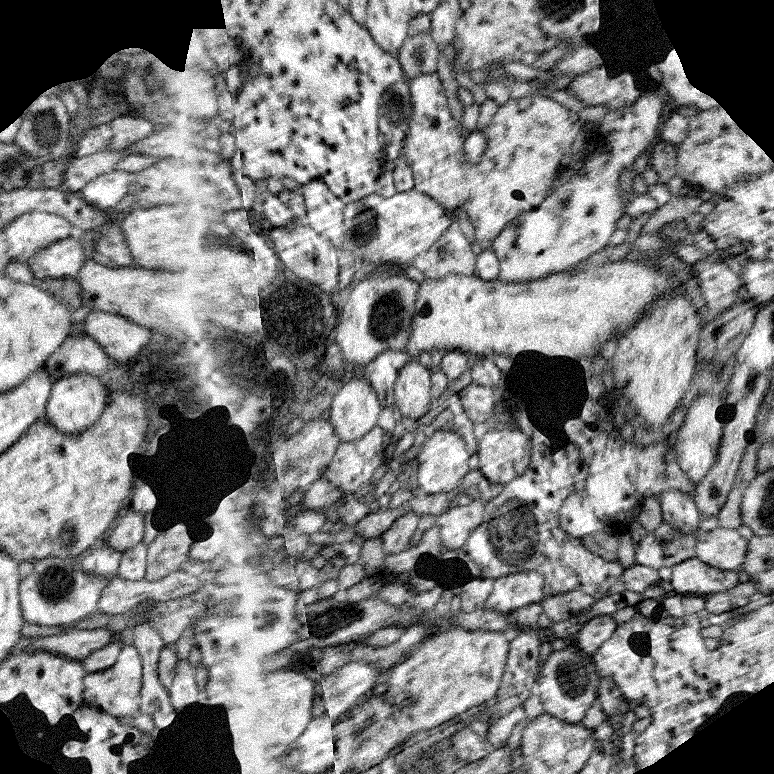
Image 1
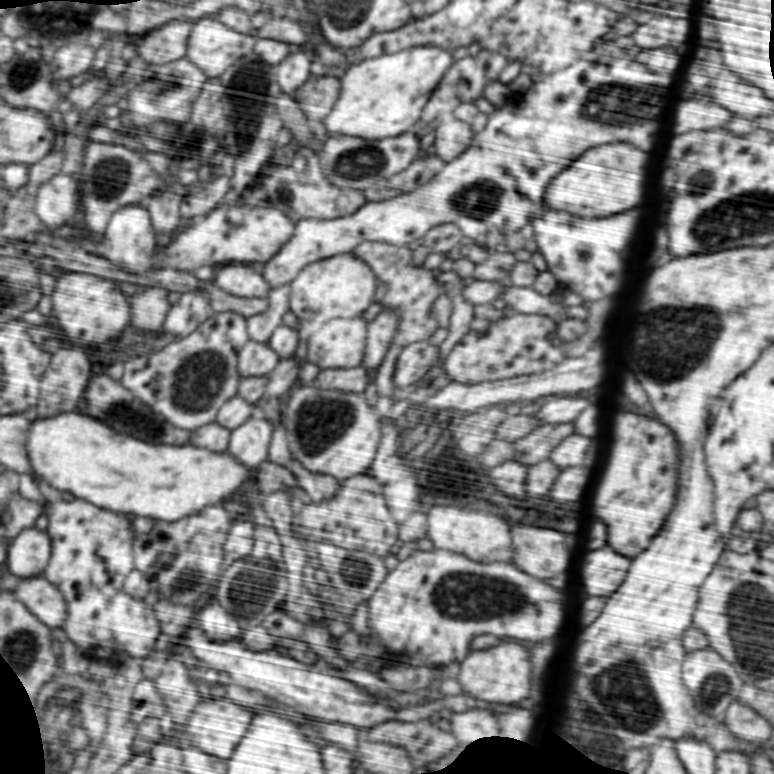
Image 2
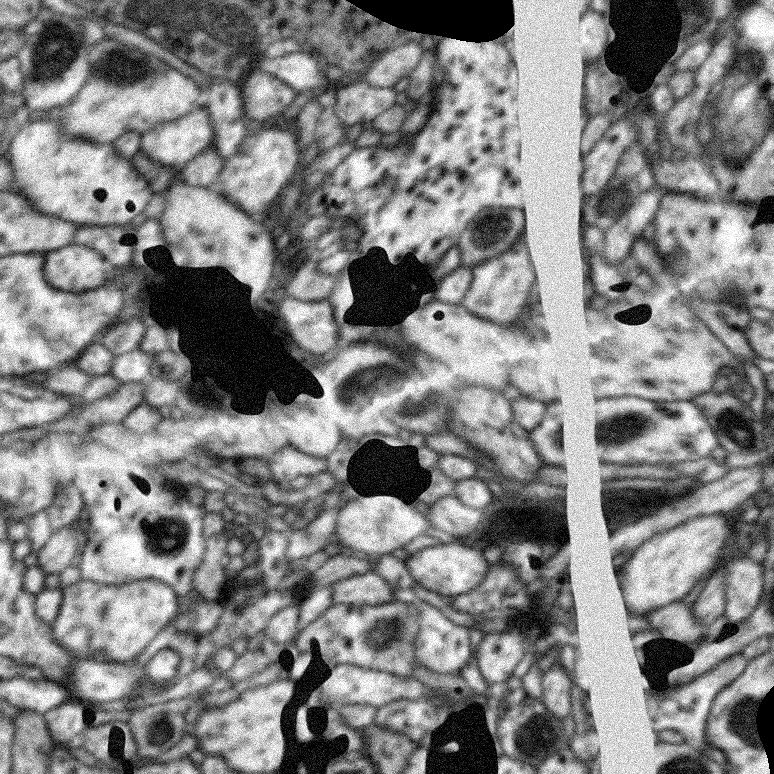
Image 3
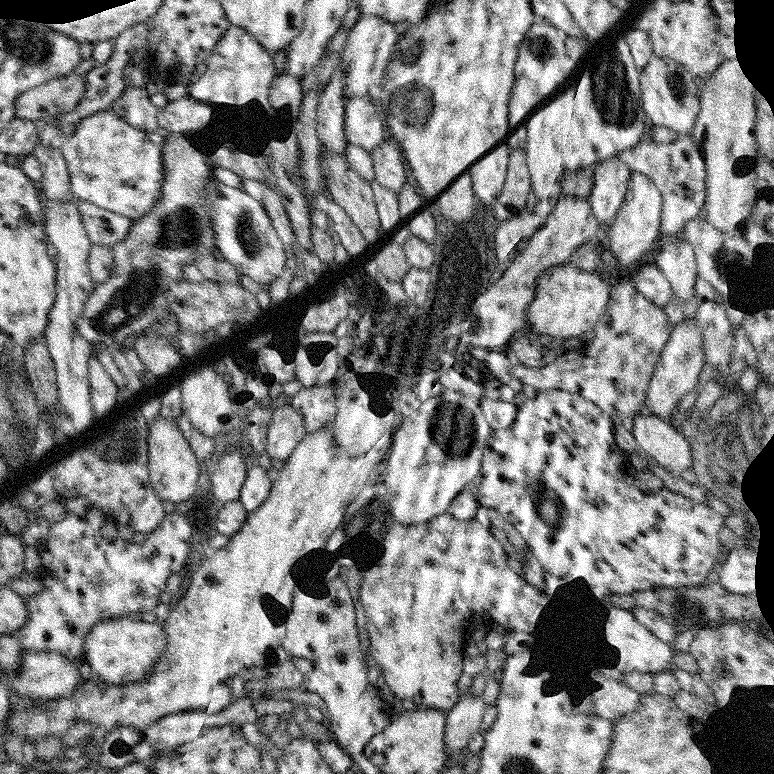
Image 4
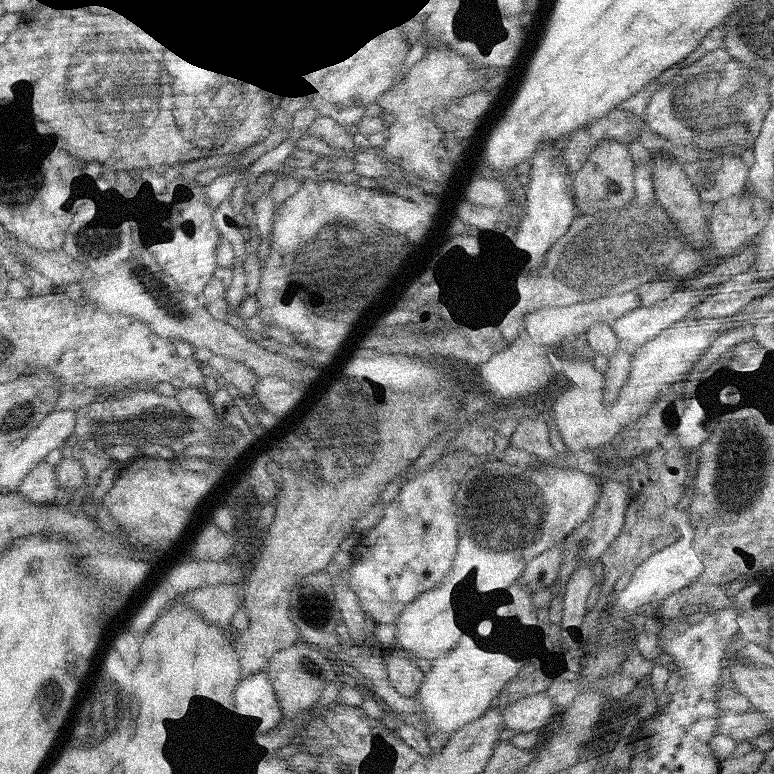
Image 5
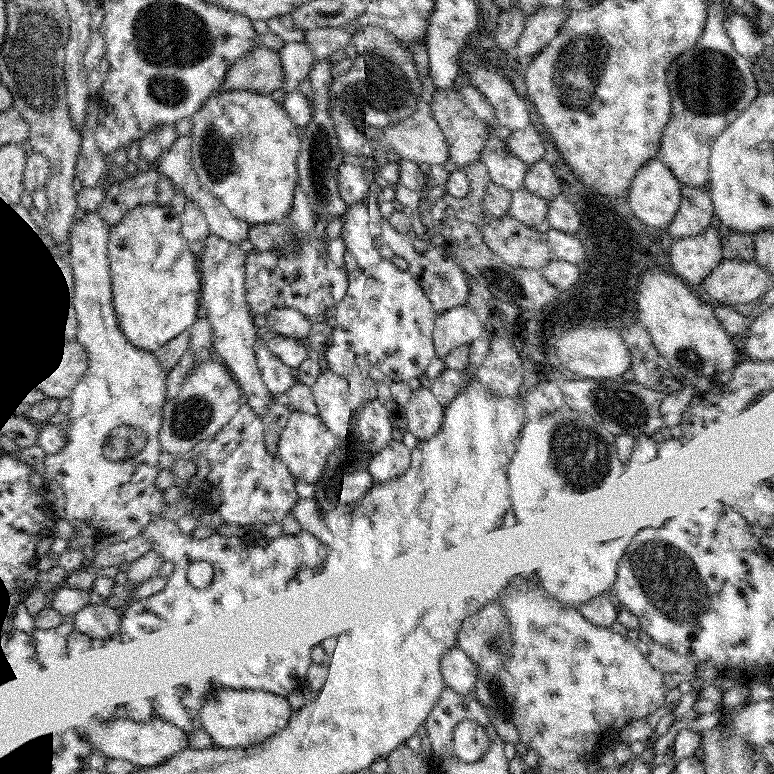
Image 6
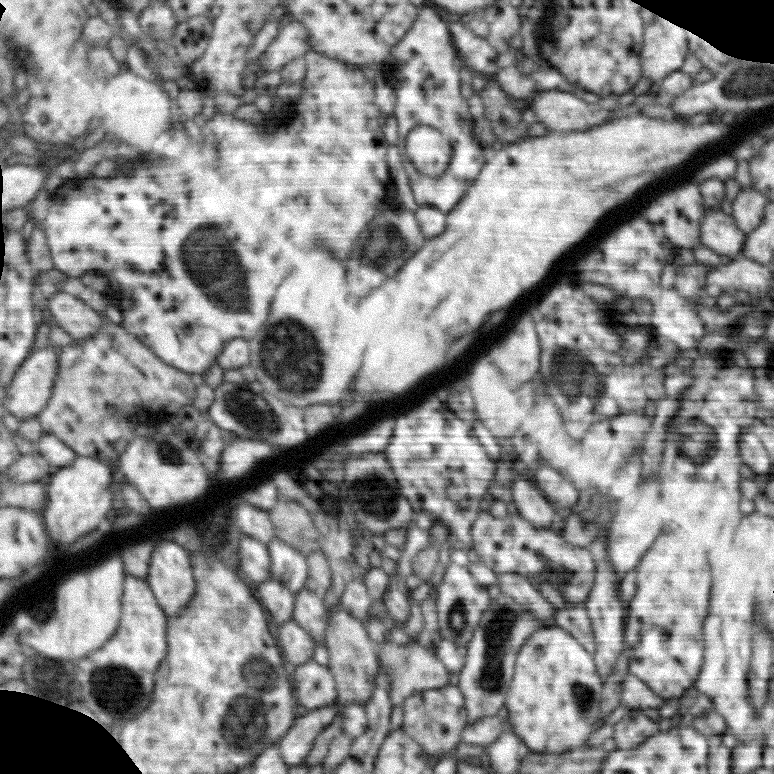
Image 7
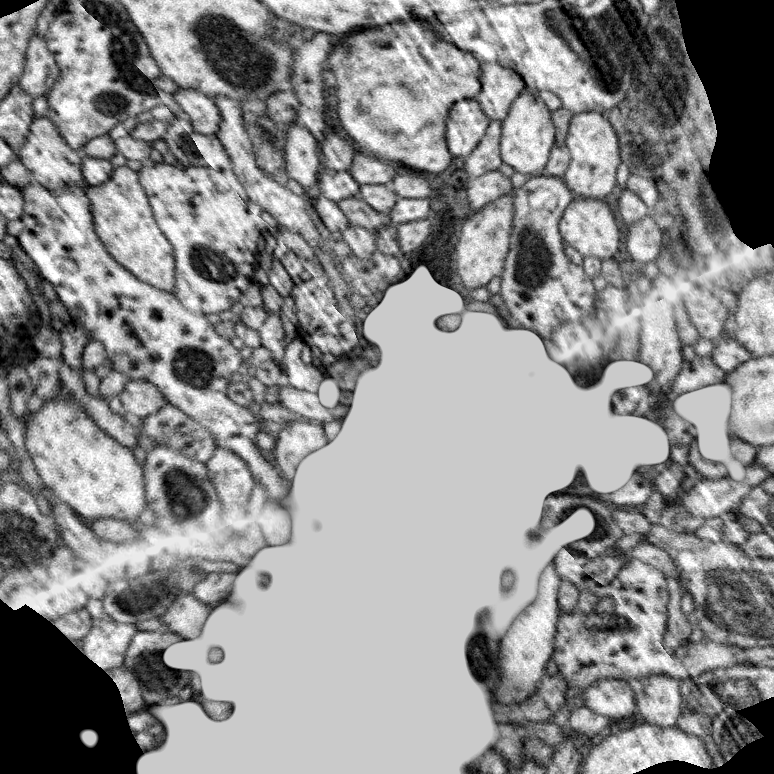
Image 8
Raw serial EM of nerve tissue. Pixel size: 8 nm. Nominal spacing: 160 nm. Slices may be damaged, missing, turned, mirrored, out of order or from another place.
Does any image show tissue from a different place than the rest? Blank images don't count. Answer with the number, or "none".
5

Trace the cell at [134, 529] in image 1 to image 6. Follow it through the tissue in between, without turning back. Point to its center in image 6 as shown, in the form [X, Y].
[525, 143]

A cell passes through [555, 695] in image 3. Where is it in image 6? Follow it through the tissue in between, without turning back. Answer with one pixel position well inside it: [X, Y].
[96, 620]

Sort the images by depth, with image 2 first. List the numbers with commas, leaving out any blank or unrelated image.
2, 8, 3, 1, 4, 7, 6

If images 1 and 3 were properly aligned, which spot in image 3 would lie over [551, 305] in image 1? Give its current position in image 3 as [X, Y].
[611, 481]

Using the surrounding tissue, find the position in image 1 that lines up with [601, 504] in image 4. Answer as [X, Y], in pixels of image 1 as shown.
[289, 73]

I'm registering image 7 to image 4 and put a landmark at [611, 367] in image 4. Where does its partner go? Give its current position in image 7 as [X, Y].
[115, 386]

